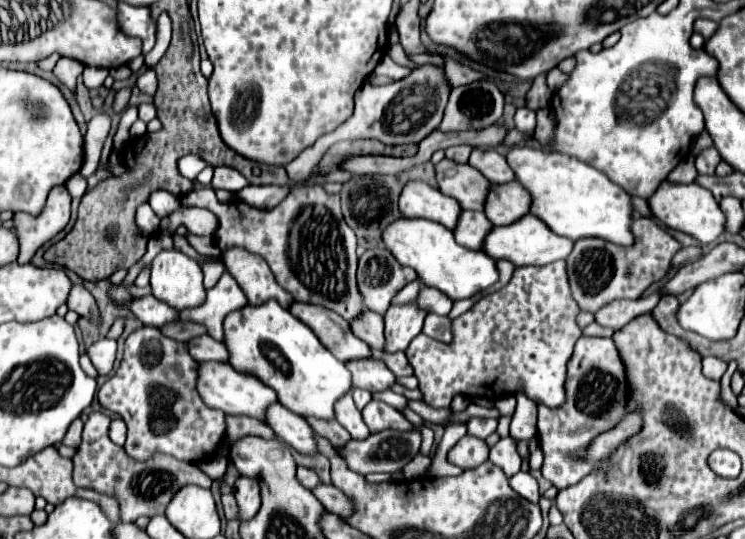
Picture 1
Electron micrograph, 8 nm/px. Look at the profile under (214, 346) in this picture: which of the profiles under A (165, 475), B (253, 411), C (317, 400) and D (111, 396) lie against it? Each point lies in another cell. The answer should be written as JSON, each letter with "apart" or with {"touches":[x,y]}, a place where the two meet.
{"A":"apart","B":{"touches":[214,361]},"C":{"touches":[228,350]},"D":{"touches":[191,354]}}

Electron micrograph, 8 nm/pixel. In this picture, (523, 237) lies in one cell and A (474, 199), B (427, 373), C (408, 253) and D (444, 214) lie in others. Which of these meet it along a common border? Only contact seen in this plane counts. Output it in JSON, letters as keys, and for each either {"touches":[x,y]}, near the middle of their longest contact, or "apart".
{"A":"apart","B":{"touches":[542,265]},"C":{"touches":[488,255]},"D":"apart"}

